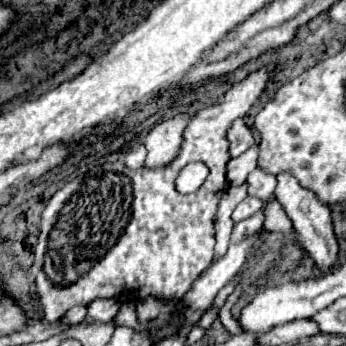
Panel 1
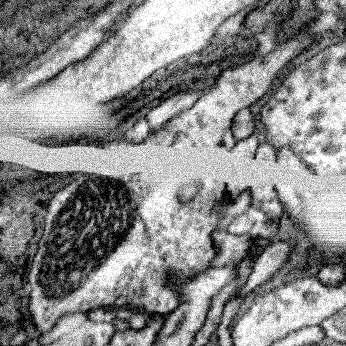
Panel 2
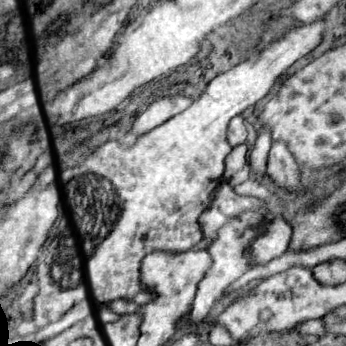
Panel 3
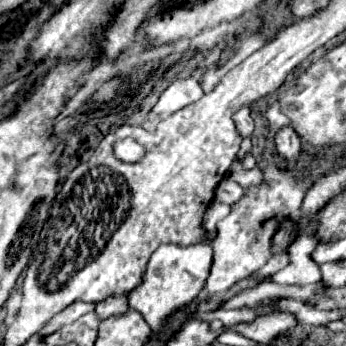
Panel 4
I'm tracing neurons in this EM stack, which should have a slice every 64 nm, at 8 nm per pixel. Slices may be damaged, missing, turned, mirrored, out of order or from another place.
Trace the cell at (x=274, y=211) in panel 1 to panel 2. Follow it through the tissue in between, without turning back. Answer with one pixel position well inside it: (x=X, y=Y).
(x=274, y=207)

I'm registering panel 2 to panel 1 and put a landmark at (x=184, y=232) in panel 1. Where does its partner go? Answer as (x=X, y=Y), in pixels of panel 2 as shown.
(x=182, y=247)

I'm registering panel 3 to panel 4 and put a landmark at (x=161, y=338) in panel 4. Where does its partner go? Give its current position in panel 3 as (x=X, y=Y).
(x=148, y=342)

